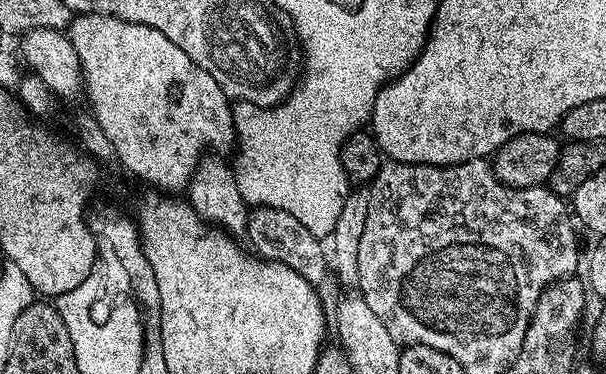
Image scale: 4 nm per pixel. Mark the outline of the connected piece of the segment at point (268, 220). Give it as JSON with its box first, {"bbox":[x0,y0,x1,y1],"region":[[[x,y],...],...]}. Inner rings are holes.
{"bbox":[245,205,328,287],"region":[[[259,205],[251,208],[246,214],[245,240],[250,240],[249,248],[257,256],[267,261],[279,261],[296,275],[304,275],[308,283],[315,287],[321,286],[321,281],[328,273],[328,249],[322,246],[322,241],[309,229],[309,224],[296,215],[288,215],[288,211],[280,211],[276,207]]]}

